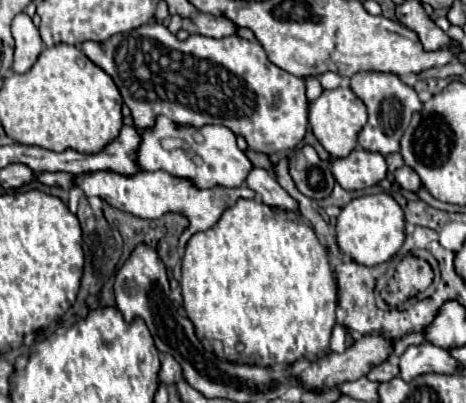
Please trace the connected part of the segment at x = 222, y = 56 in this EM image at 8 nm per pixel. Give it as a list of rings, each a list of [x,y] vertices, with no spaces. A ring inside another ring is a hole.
[[[152,21],[138,29],[118,33],[104,43],[86,41],[80,45],[88,59],[106,71],[116,83],[124,103],[132,111],[134,127],[142,133],[154,127],[154,119],[158,115],[166,115],[174,121],[176,127],[204,127],[204,125],[224,125],[236,135],[242,135],[248,141],[252,151],[274,153],[274,151],[290,151],[304,139],[308,127],[308,101],[304,79],[274,67],[270,59],[266,59],[266,51],[258,41],[246,41],[238,35],[232,37],[204,37],[190,35],[186,41],[176,39],[162,23]]]

